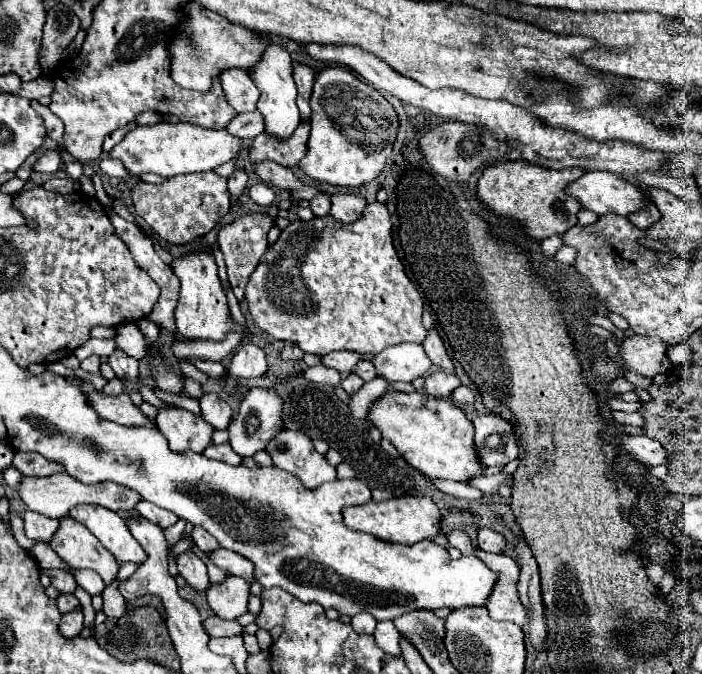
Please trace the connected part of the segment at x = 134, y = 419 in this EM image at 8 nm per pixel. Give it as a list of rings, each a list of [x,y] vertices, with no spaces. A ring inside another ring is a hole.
[[[98,392],[86,394],[90,398],[90,404],[96,408],[96,412],[116,424],[122,426],[146,426],[146,428],[156,428],[156,420],[146,416],[132,400],[128,394],[118,394],[118,396],[104,396]]]

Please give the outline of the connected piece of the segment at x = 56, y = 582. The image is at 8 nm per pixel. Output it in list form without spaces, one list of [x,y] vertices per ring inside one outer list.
[[[48,568],[48,570],[42,570],[46,576],[50,576],[52,580],[52,586],[58,588],[62,594],[64,592],[74,592],[76,588],[76,580],[72,574],[68,574],[66,570],[54,570],[54,568]]]

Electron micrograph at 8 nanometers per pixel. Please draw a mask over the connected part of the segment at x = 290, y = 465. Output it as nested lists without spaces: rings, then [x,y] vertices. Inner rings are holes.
[[[282,430],[276,434],[266,452],[276,468],[294,474],[306,488],[320,486],[336,478],[336,468],[326,462],[326,458],[314,450],[312,440],[296,430]]]

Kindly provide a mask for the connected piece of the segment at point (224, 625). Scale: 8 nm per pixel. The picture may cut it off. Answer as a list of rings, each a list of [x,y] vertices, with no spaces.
[[[210,616],[202,622],[204,630],[208,632],[208,636],[242,636],[242,626],[236,624],[234,620],[222,620],[218,616]]]

